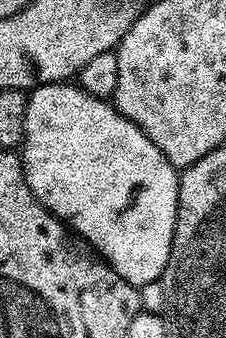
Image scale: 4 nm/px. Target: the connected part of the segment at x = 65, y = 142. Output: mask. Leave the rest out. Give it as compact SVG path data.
M76 83L42 84L32 89L28 98L25 137L19 155L25 181L38 204L82 236L127 283L140 286L160 281L175 234L178 169L109 100L87 94Z

